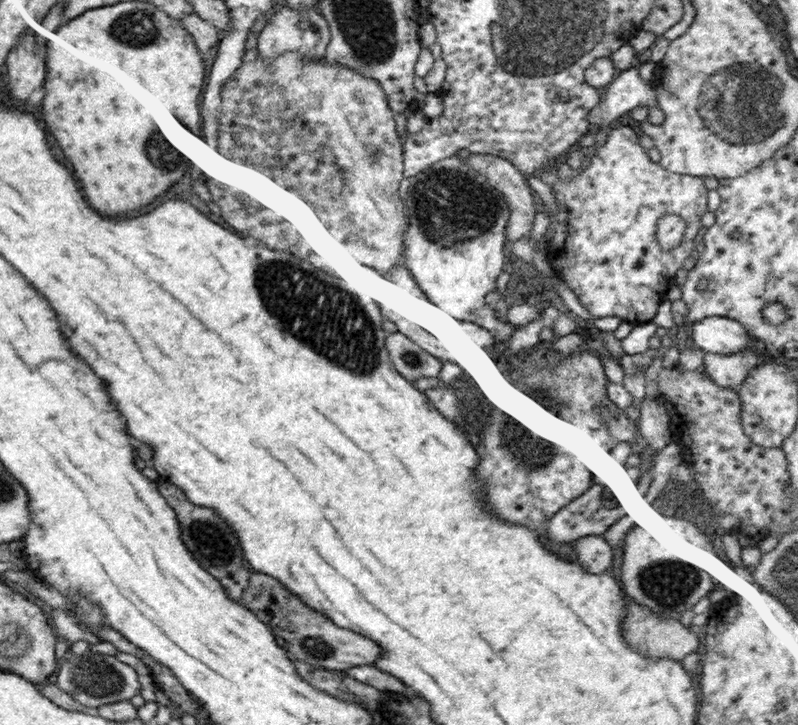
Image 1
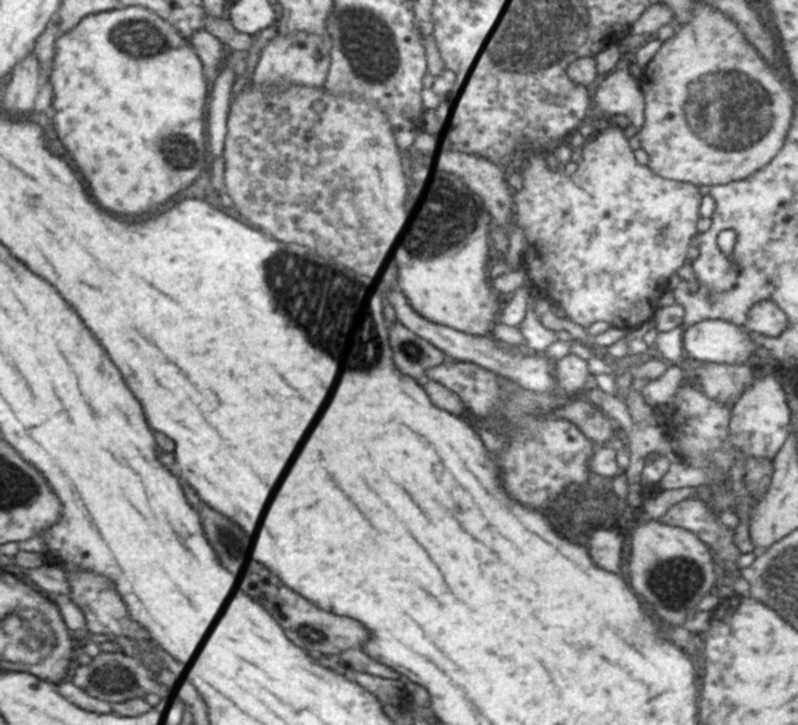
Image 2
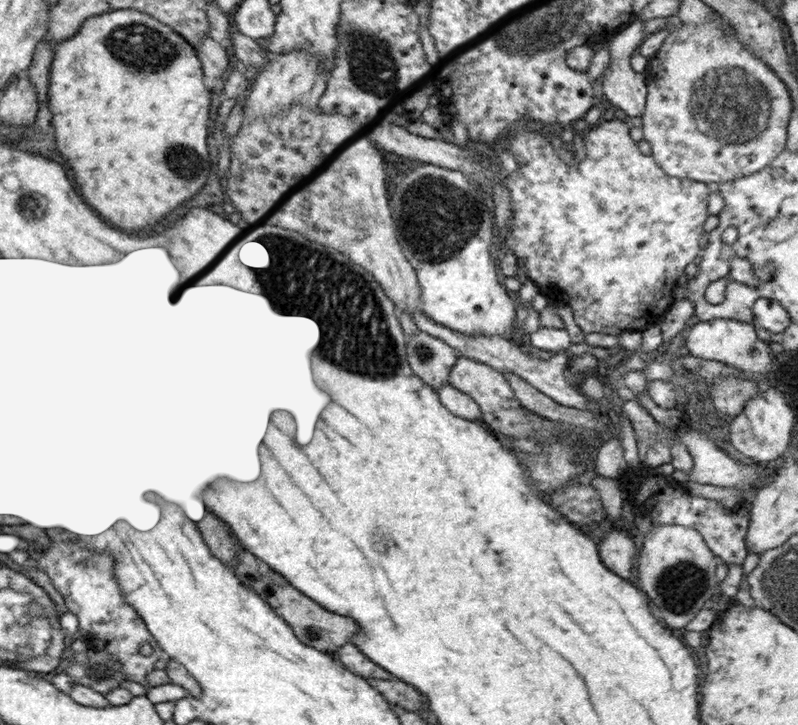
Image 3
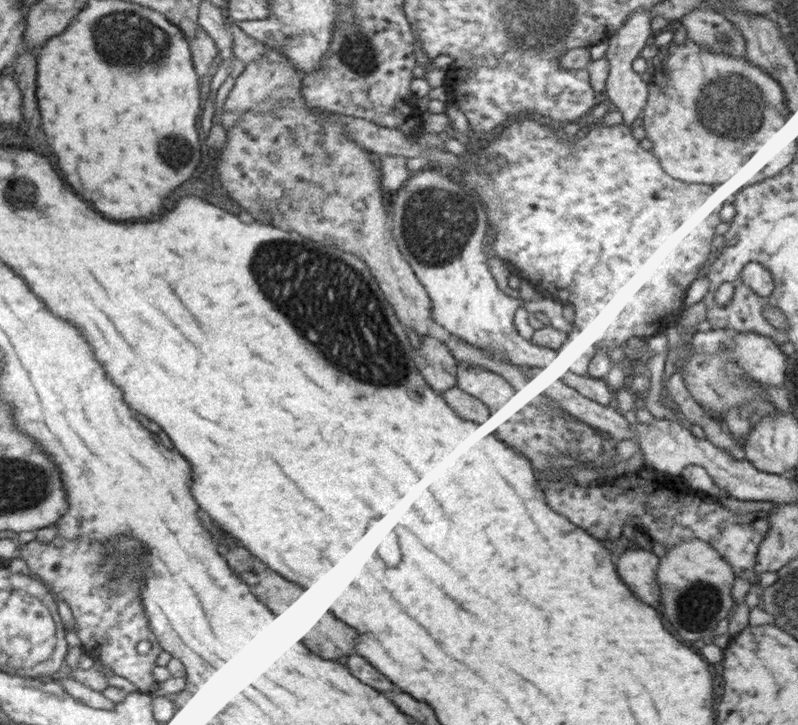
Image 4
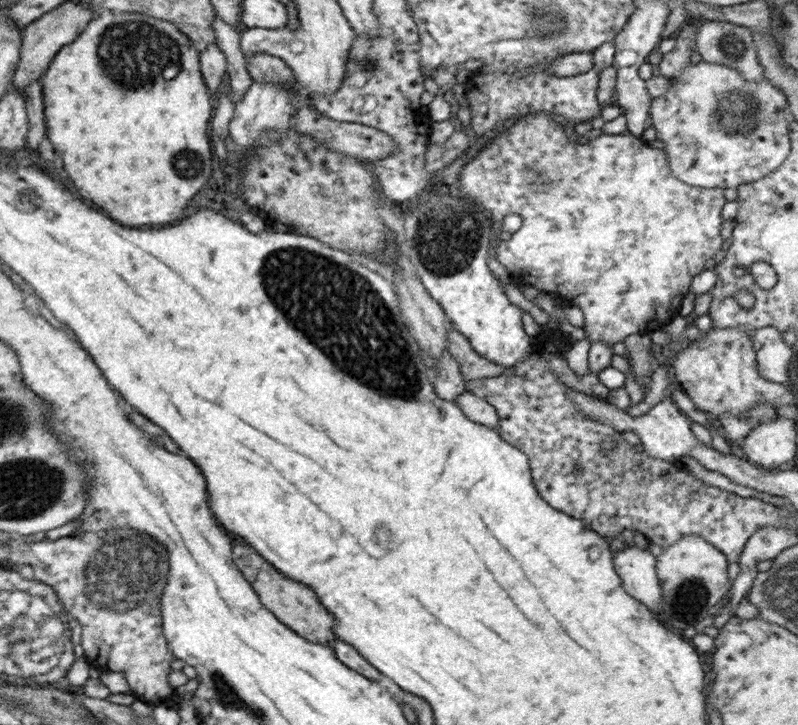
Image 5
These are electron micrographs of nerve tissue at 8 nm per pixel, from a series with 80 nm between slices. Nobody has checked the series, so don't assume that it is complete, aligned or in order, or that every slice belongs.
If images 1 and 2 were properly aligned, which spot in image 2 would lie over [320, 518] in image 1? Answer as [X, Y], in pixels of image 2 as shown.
[313, 508]

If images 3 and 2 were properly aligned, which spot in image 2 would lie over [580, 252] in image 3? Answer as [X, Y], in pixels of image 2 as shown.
[575, 253]

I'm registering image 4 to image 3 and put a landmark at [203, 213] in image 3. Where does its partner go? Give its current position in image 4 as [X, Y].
[189, 196]

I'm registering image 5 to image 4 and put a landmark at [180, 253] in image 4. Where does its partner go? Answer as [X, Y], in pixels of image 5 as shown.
[187, 260]

